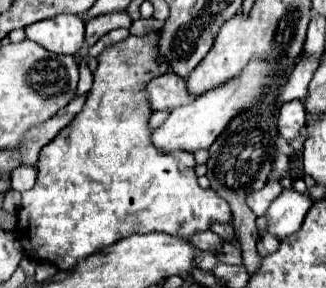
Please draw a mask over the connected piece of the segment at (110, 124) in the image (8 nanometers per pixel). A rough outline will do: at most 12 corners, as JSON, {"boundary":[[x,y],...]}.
{"boundary":[[157,34],[105,48],[21,192],[27,256],[69,270],[135,232],[231,224],[151,144]]}

